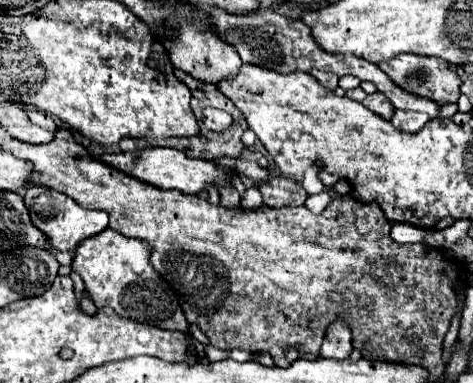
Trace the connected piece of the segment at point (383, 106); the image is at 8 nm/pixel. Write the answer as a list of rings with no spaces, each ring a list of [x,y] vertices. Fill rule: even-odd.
[[[358,87],[358,89],[346,91],[346,97],[348,97],[348,99],[354,99],[354,101],[358,101],[358,103],[362,103],[364,107],[368,107],[370,111],[374,111],[376,115],[380,115],[380,117],[386,119],[386,121],[390,121],[392,115],[394,115],[394,107],[392,107],[392,103],[384,97],[384,93],[368,95],[368,93],[364,93],[364,91]]]

